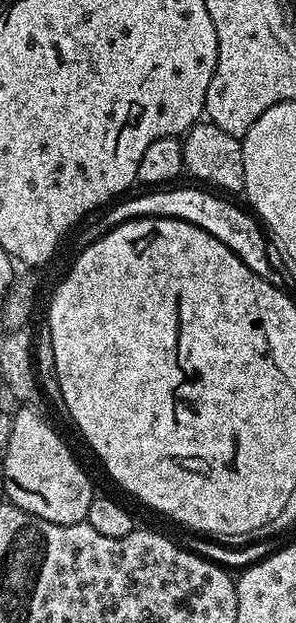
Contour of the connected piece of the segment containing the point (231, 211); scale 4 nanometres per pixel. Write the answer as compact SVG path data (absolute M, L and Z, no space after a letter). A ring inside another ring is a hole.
M176 185L174 188L159 188L154 192L147 192L151 194L141 195L140 198L128 197L126 200L116 201L106 211L106 213L108 212L108 222L103 218L95 218L99 216L84 218L77 226L77 235L79 234L78 245L80 247L90 246L98 235L107 233L109 223L129 222L133 218L176 218L182 222L193 224L205 232L209 232L209 236L221 240L221 244L228 246L239 257L241 264L245 264L257 276L265 279L272 277L271 254L267 251L268 235L265 233L264 227L242 205L240 205L241 207L234 206L233 203L226 202L226 200L231 201L226 197L220 196L210 189L200 188L198 185L195 185L196 187L178 186ZM198 188L203 190L198 190ZM127 200L128 202L123 202Z

